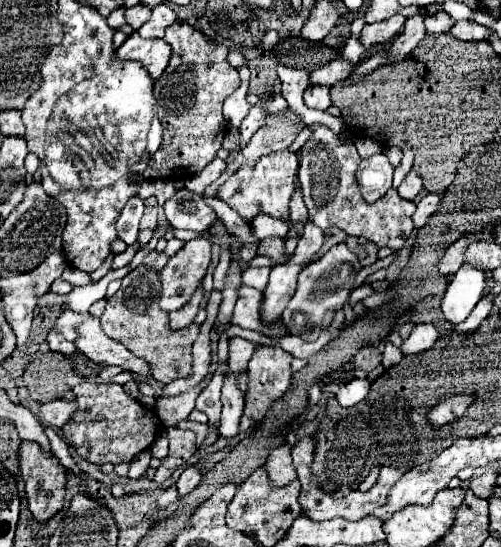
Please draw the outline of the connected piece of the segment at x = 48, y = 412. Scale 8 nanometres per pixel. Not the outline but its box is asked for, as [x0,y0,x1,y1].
[36,399,74,429]

